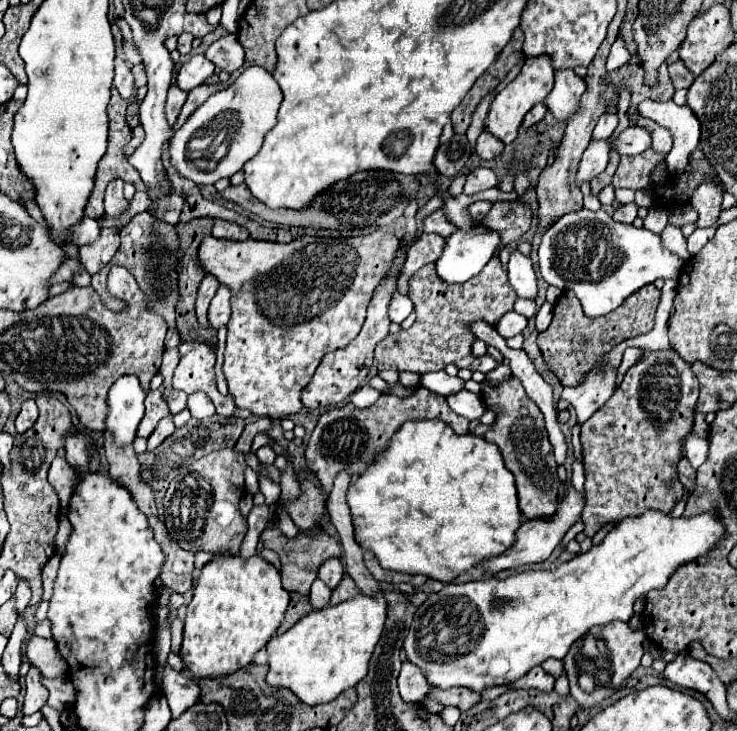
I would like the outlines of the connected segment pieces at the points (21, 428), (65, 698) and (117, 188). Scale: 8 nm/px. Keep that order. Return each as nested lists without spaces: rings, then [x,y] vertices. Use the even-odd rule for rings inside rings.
[[[27,399],[27,401],[21,405],[21,411],[19,411],[17,421],[15,421],[17,433],[25,433],[27,429],[31,429],[31,427],[35,425],[35,421],[37,421],[37,415],[39,415],[39,409],[37,409],[35,401],[33,401],[33,399]]]
[[[41,675],[41,683],[49,689],[49,705],[51,707],[55,707],[59,711],[69,709],[69,705],[75,699],[75,691],[73,691],[73,685],[69,683],[69,679],[65,679],[65,677],[47,679]]]
[[[115,179],[109,183],[107,193],[105,193],[105,215],[107,217],[117,217],[127,209],[127,199],[123,197],[123,181]]]

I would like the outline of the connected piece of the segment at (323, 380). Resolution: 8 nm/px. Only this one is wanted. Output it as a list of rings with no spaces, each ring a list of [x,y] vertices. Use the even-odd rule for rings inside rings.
[[[399,249],[397,255],[395,255],[395,261],[393,261],[393,269],[389,273],[389,277],[377,287],[377,291],[374,292],[374,295],[369,303],[366,313],[365,323],[361,327],[361,333],[343,349],[337,349],[333,353],[327,353],[311,383],[303,389],[301,393],[301,403],[303,407],[307,409],[317,409],[317,407],[329,407],[329,405],[335,405],[339,401],[345,401],[351,393],[357,391],[357,387],[361,385],[361,381],[367,377],[371,365],[373,365],[373,349],[379,341],[383,341],[389,333],[389,317],[387,317],[387,307],[389,307],[389,301],[391,301],[391,295],[393,295],[393,289],[395,289],[395,271],[397,271],[397,265],[401,265],[405,259],[405,251]]]

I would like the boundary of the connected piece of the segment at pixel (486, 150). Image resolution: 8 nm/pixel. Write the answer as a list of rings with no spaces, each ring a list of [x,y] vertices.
[[[483,131],[483,133],[479,135],[479,139],[477,139],[477,155],[479,155],[481,159],[485,159],[485,161],[499,157],[499,155],[503,153],[503,147],[505,147],[505,145],[503,145],[499,139],[495,139],[493,135],[489,135],[487,131]]]

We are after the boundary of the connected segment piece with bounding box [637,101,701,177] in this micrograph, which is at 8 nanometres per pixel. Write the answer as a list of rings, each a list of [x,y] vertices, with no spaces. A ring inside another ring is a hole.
[[[641,101],[637,105],[637,113],[671,131],[673,149],[667,155],[667,169],[673,177],[679,177],[687,167],[689,153],[699,145],[701,125],[695,113],[687,105],[675,105],[673,101]]]

